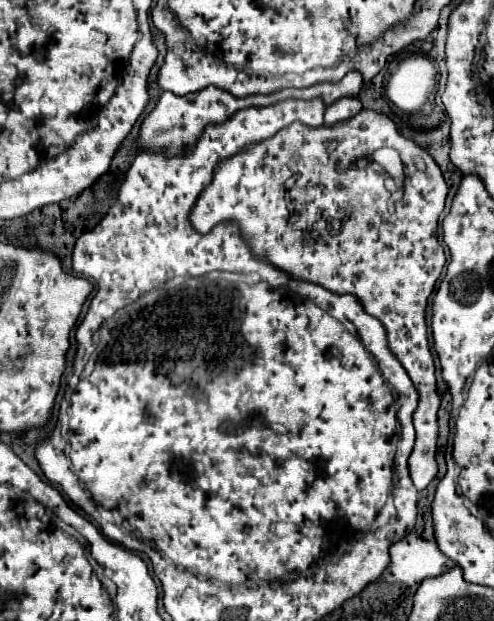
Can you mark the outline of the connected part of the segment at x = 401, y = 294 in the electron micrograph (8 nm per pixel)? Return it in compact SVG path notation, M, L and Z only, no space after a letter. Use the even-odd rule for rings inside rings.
M363 108L351 120L337 122L333 126L321 126L317 130L309 130L309 126L301 126L301 122L297 122L297 126L287 126L285 130L281 130L281 134L269 138L269 142L259 142L257 146L253 146L253 150L241 150L241 154L227 158L227 162L221 162L221 166L213 170L213 182L209 182L205 190L201 190L189 214L191 226L199 234L205 234L219 224L235 222L239 226L241 238L247 242L247 246L251 246L255 258L277 266L295 280L321 284L333 294L353 294L363 310L385 326L389 350L407 370L413 386L419 392L419 404L413 412L417 440L409 456L409 476L417 490L427 488L427 484L437 474L437 410L441 402L435 386L435 362L427 340L425 306L445 266L445 252L437 240L437 224L441 212L445 210L447 194L449 188L445 184L443 172L431 158L431 154L417 146L413 140L401 136L389 116ZM379 148L395 148L399 152L409 180L399 202L389 204L387 198L377 198L373 204L365 206L361 204L361 194L353 194L353 190L347 190L343 174L351 168L353 160L365 158ZM295 174L299 174L295 186L291 190L285 190L285 180ZM293 210L299 210L299 216L295 218L295 222L287 222L287 216ZM337 212L337 218L327 220L327 215Z

